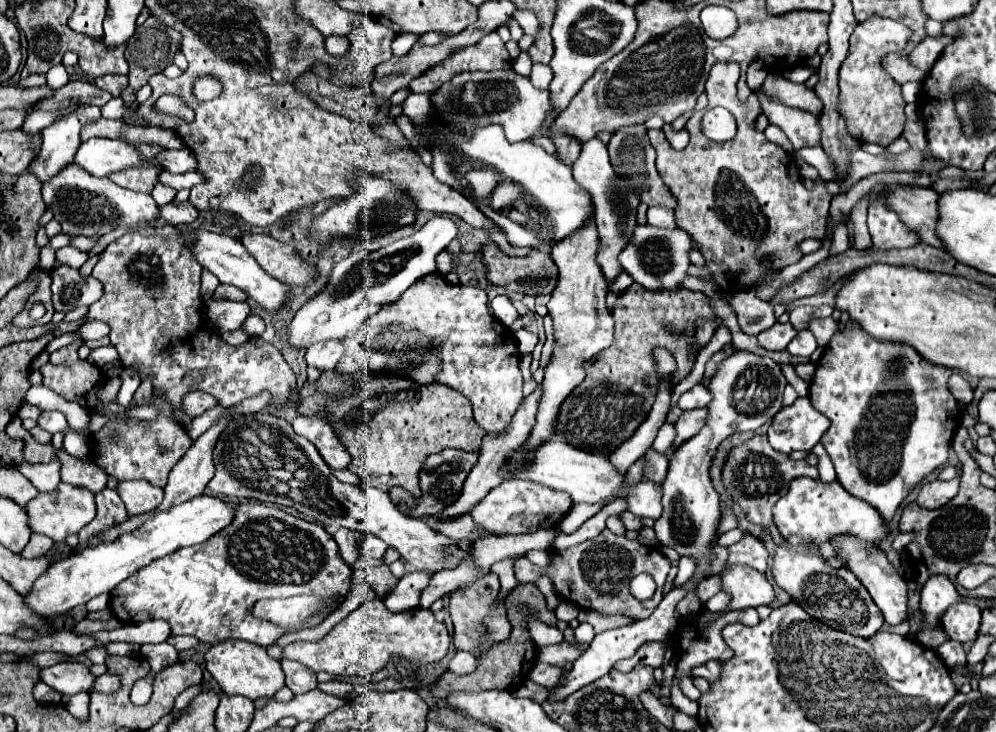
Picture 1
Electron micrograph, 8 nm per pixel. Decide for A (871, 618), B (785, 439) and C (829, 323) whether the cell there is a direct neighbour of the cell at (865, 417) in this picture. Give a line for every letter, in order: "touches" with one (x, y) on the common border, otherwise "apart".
A: touches (862, 499)
B: touches (822, 414)
C: touches (830, 338)

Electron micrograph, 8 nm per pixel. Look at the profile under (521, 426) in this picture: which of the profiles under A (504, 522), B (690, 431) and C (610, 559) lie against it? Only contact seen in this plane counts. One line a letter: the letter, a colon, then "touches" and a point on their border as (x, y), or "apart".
A: touches (485, 496)
B: apart
C: apart

